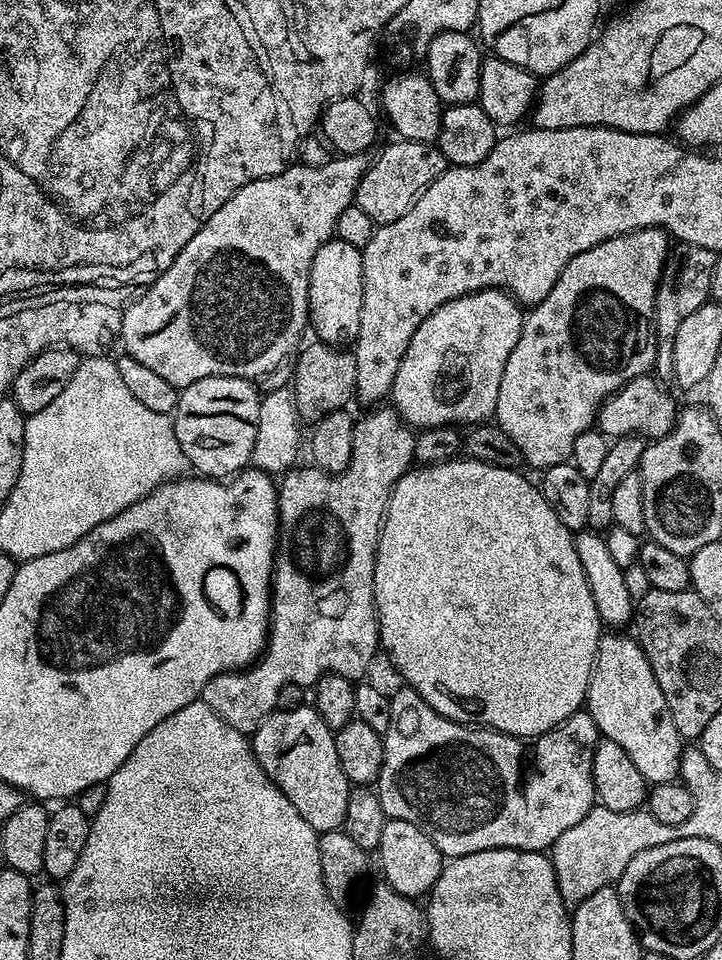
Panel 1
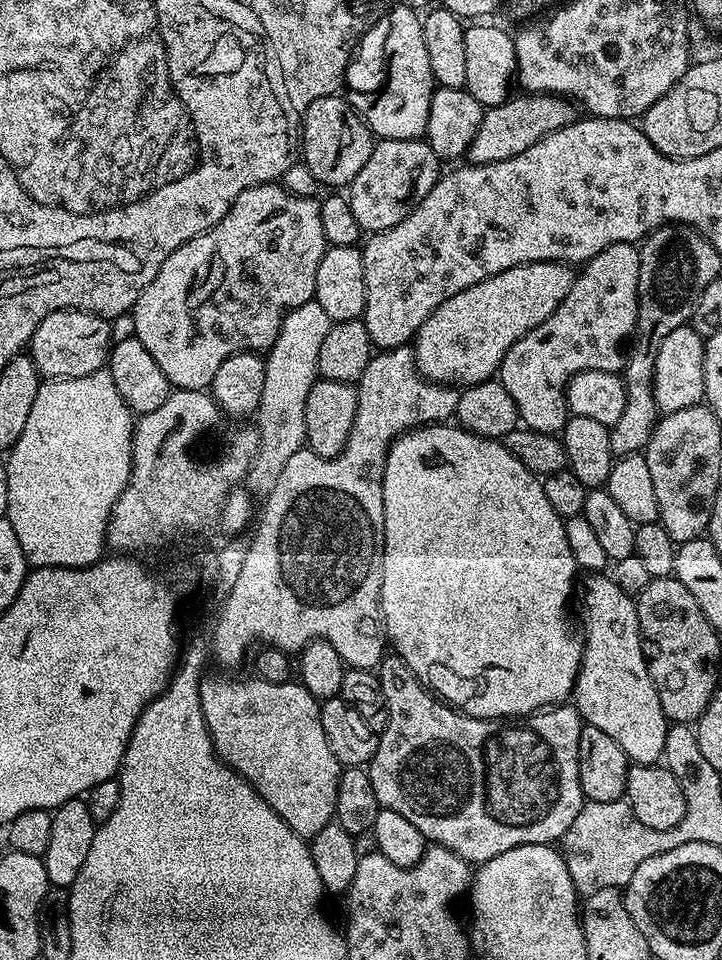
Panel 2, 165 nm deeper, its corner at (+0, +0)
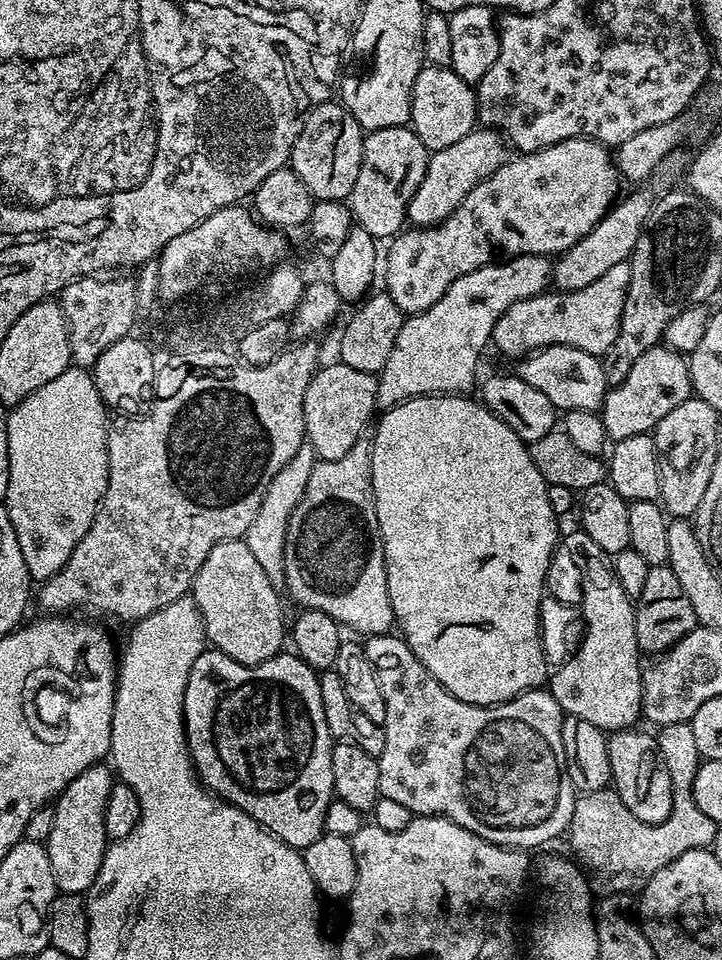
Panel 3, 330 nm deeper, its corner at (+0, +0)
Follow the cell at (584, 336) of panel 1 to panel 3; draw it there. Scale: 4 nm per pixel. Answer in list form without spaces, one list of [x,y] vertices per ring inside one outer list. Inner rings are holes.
[[[618,262],[611,270],[606,270],[602,278],[590,282],[590,286],[582,286],[582,290],[545,290],[534,298],[526,298],[522,302],[514,302],[510,310],[506,310],[498,318],[492,331],[491,343],[504,356],[524,358],[541,349],[549,348],[555,344],[574,346],[578,350],[586,350],[592,356],[603,357],[605,352],[614,346],[614,338],[618,338],[618,326],[622,322],[622,306],[626,302],[626,294],[630,286],[630,263]]]

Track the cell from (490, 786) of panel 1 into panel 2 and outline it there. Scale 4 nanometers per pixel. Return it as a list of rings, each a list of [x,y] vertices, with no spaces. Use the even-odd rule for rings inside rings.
[[[385,655],[378,665],[378,675],[382,682],[382,694],[386,694],[388,721],[386,722],[386,730],[379,733],[374,758],[366,767],[370,782],[374,786],[374,794],[378,794],[381,808],[389,808],[402,814],[402,818],[407,818],[413,826],[418,826],[418,830],[422,830],[425,841],[442,848],[448,848],[472,866],[485,864],[490,858],[494,858],[506,850],[514,850],[518,846],[552,844],[563,838],[566,830],[570,830],[570,822],[574,822],[574,818],[578,818],[578,810],[586,803],[584,791],[578,778],[578,738],[582,734],[585,723],[580,718],[579,710],[571,703],[565,702],[547,710],[534,712],[519,722],[483,720],[468,716],[465,712],[458,712],[455,708],[445,704],[443,700],[433,696],[420,683],[420,679],[408,669],[406,662],[400,656]]]

